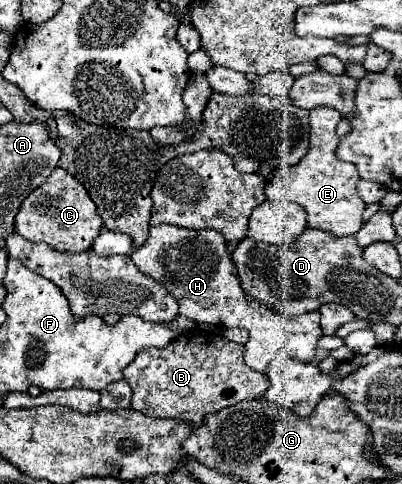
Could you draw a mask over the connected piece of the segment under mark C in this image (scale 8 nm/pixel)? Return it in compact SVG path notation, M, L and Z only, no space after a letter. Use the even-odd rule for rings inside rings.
M62 167L54 169L52 175L34 189L24 203L20 205L20 211L16 215L16 233L20 233L28 241L44 241L56 251L66 253L82 253L88 251L94 243L94 239L100 235L102 219L96 213L96 205L90 199L88 191L80 185L78 179L74 179L68 171Z

